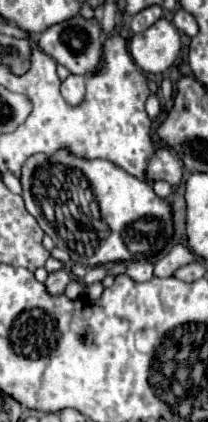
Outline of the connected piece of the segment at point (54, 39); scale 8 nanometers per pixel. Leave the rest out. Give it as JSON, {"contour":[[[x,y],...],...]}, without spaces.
{"contour":[[[74,16],[74,18],[66,20],[66,22],[54,24],[54,26],[50,26],[48,30],[44,30],[40,34],[38,46],[48,56],[52,56],[58,64],[66,66],[72,74],[82,74],[82,76],[96,74],[100,70],[100,66],[102,66],[104,44],[102,44],[102,28],[100,28],[100,24],[98,24],[96,18],[86,20],[82,16]]]}

